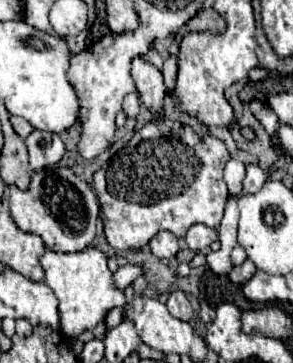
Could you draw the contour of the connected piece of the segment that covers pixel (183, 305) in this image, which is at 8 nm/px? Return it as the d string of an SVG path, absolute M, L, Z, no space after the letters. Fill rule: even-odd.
M174 290L170 292L168 296L168 302L166 302L170 314L178 320L184 320L184 322L192 322L194 320L194 310L192 310L192 304L190 300L186 298L186 294L182 290Z

